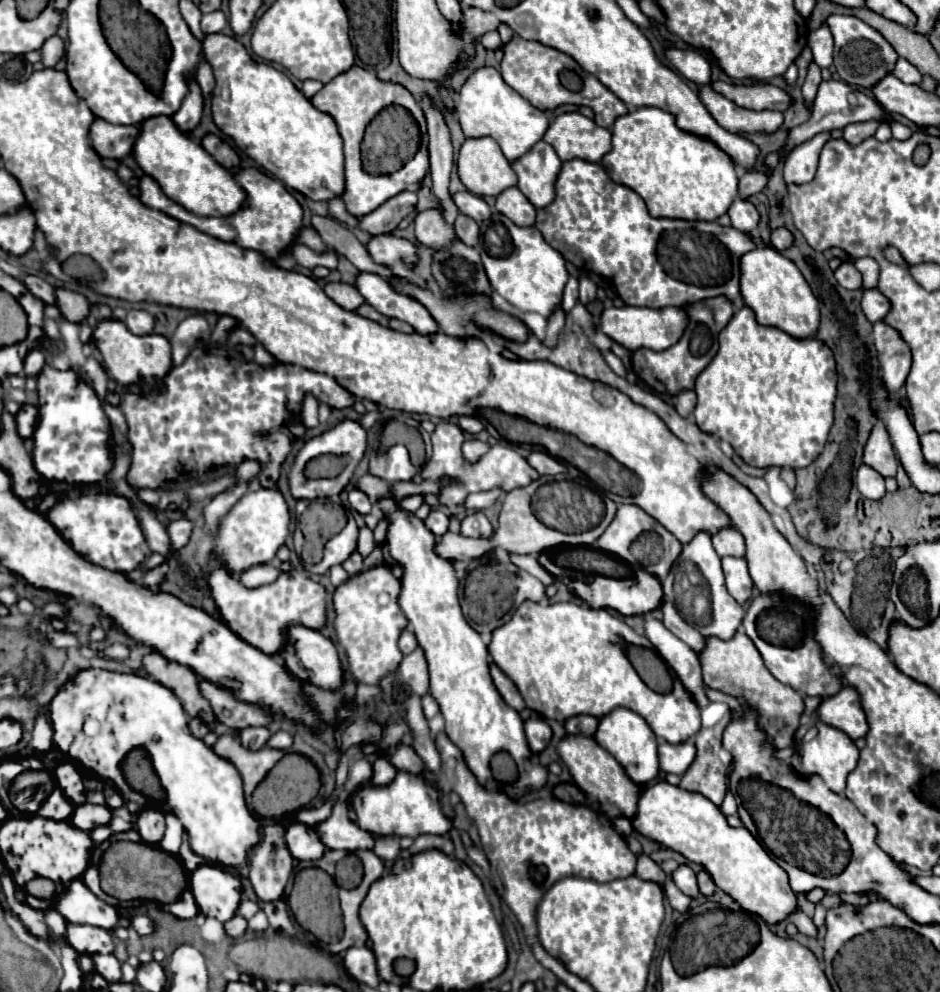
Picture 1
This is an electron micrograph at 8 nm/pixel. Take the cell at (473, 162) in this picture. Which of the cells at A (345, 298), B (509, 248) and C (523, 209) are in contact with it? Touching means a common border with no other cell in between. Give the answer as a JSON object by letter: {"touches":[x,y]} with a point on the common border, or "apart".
{"A":"apart","B":"apart","C":{"touches":[506,189]}}

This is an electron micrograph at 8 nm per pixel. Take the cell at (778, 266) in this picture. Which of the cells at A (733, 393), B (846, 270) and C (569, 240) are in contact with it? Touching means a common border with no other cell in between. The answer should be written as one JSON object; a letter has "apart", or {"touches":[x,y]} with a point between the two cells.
{"A":{"touches":[776,327]},"B":"apart","C":{"touches":[740,269]}}

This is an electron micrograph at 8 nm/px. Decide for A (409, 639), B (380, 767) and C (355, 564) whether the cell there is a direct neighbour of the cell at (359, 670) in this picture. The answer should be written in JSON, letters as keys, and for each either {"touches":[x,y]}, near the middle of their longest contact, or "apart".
{"A":{"touches":[398,639]},"B":"apart","C":{"touches":[356,573]}}

